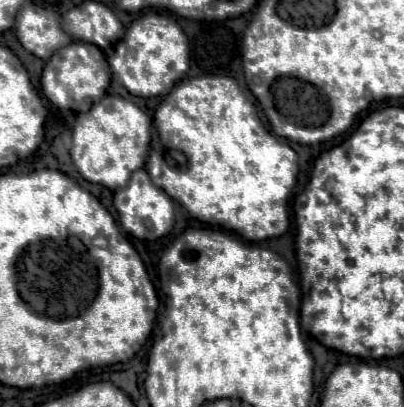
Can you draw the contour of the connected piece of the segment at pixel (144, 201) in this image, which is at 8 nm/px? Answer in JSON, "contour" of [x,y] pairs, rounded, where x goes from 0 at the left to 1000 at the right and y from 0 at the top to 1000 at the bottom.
{"contour":[[[339,415],[319,450],[300,464],[285,469],[280,484],[280,504],[295,523],[295,548],[300,558],[324,572],[339,587],[364,587],[364,592],[384,592],[408,582],[433,548],[433,518],[428,518],[428,489],[389,455],[379,455],[369,425],[359,415]]]}

